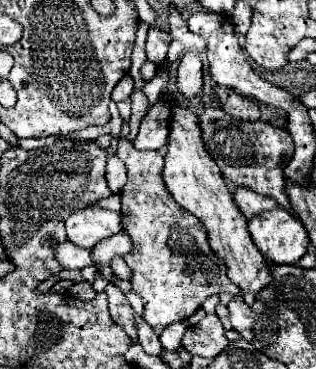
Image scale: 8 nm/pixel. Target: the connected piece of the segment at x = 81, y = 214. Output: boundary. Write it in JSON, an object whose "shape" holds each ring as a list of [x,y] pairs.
{"shape":[[[104,208],[76,210],[64,224],[68,240],[80,248],[92,248],[96,242],[122,230],[120,214]]]}

